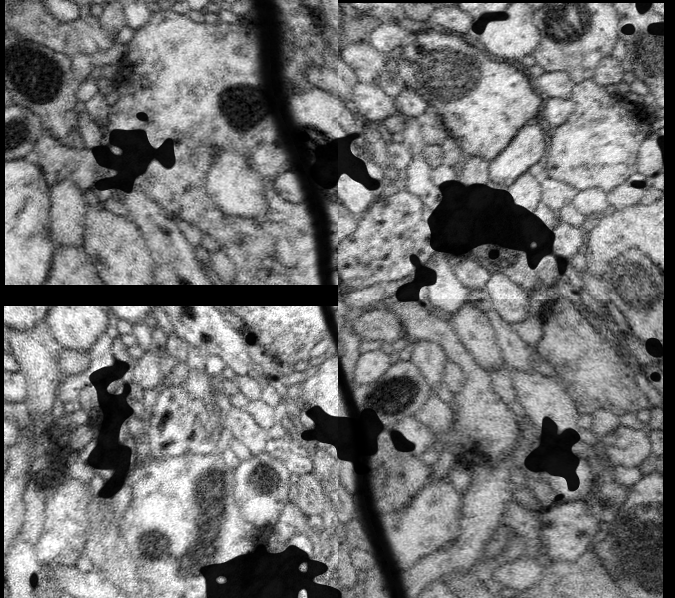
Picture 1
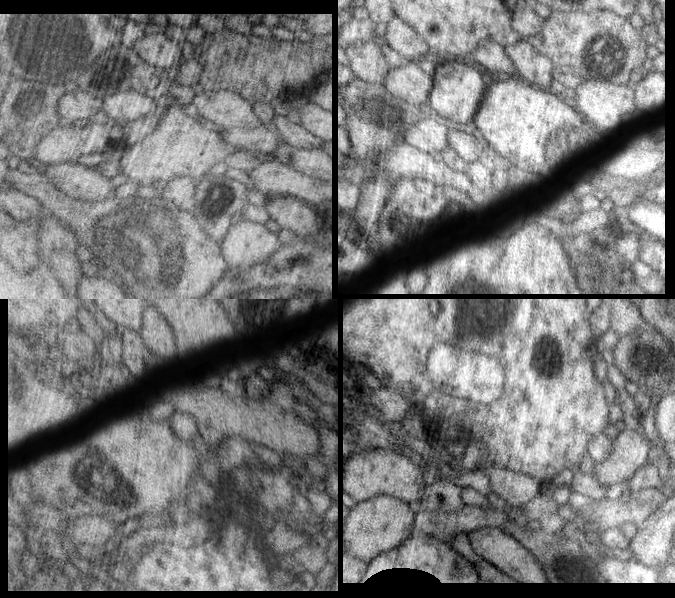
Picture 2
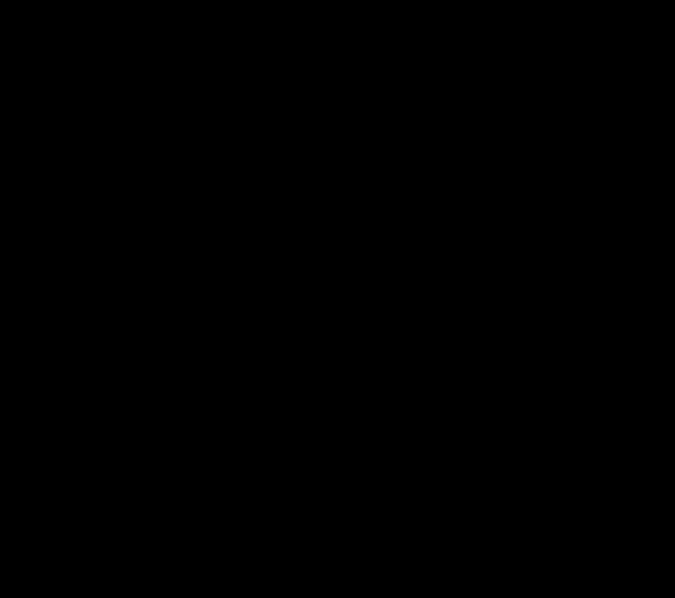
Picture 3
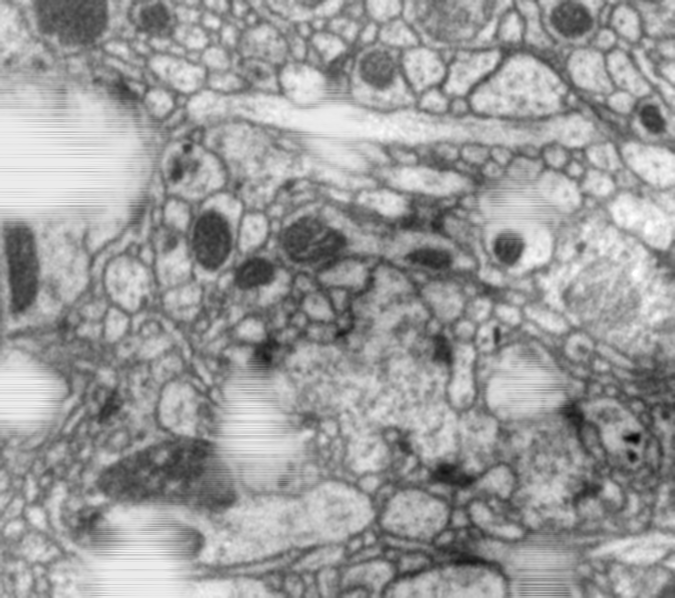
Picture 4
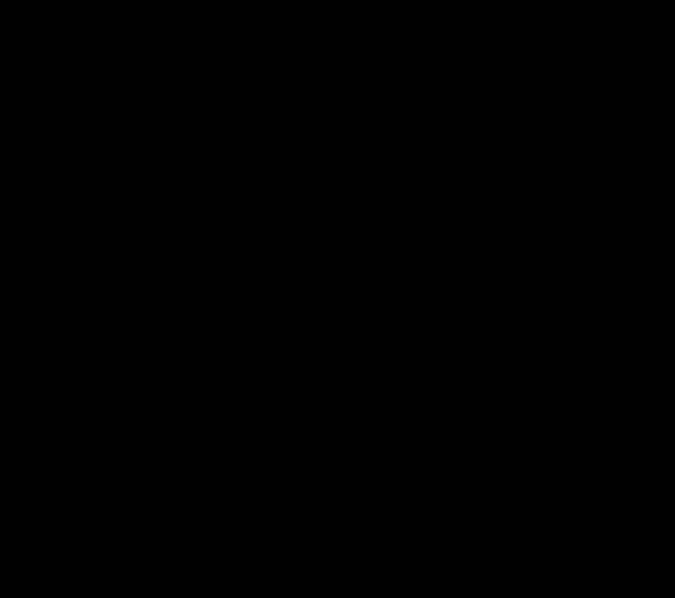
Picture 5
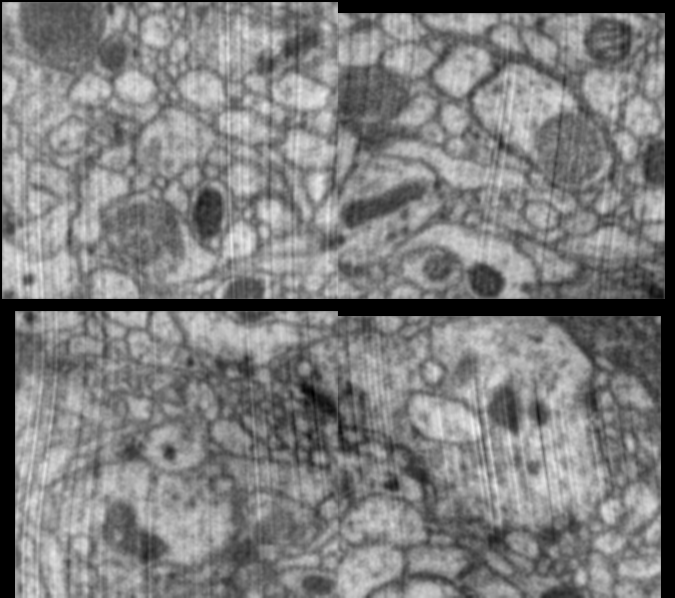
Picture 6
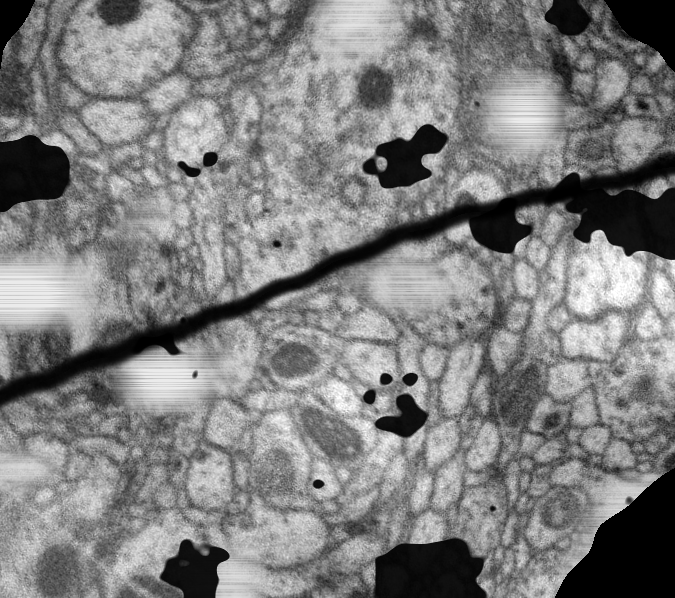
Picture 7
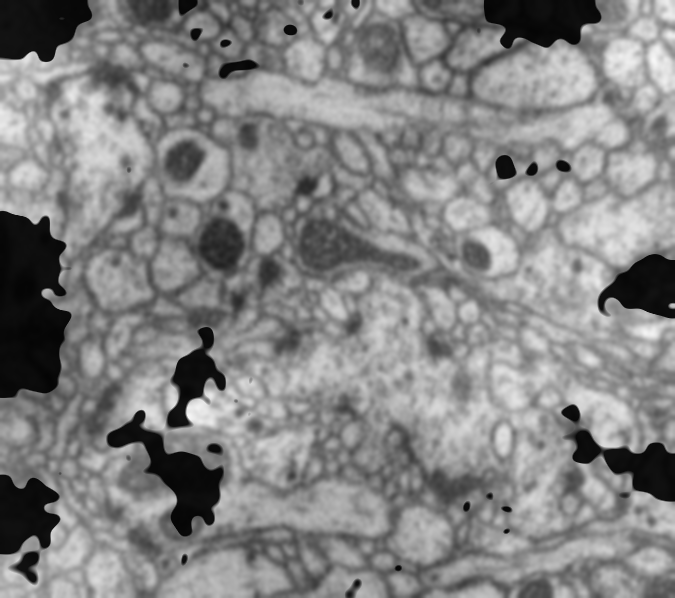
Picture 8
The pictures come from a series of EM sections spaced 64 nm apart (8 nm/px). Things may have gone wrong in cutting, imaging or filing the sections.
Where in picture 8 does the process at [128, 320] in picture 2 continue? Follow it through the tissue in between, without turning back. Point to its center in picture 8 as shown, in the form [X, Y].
[117, 281]

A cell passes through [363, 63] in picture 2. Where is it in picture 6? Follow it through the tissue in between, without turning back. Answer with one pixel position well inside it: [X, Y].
[361, 49]

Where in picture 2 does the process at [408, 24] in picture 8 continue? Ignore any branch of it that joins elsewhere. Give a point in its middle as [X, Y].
[411, 84]

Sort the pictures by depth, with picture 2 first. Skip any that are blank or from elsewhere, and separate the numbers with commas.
2, 6, 1, 7, 4, 8

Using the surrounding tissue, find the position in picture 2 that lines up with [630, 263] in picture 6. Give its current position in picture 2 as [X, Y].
[605, 190]

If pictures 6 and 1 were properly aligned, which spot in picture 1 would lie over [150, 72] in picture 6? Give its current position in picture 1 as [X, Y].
[585, 461]

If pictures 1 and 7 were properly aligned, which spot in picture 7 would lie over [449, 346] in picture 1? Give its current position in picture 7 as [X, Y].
[414, 447]

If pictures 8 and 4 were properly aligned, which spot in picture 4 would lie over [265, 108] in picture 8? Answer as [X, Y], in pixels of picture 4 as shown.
[255, 118]

